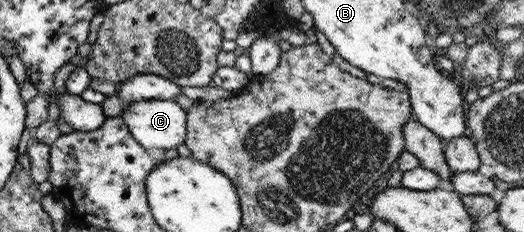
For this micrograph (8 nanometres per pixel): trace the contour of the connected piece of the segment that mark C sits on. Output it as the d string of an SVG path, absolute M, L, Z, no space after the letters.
M174 100L132 101L119 115L131 137L145 149L173 149L184 143L186 136L186 112Z

